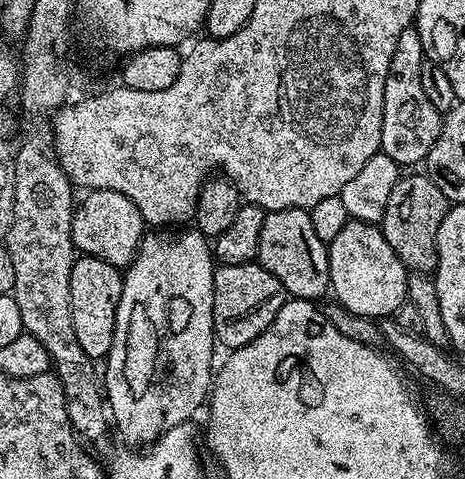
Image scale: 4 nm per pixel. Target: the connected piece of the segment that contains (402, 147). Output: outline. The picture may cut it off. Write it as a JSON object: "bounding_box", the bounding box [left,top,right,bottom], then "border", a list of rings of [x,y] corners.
{"bounding_box":[379,28,443,167],"border":[[[415,28],[401,31],[393,59],[389,63],[389,75],[385,75],[385,99],[383,100],[383,122],[381,123],[381,143],[379,148],[389,159],[401,167],[415,167],[426,162],[433,143],[443,126],[443,117],[429,103],[425,90],[421,87],[421,67],[425,60],[421,35]]]}

